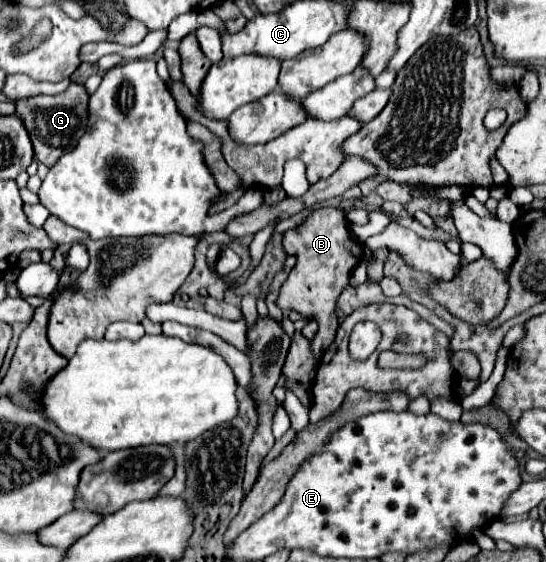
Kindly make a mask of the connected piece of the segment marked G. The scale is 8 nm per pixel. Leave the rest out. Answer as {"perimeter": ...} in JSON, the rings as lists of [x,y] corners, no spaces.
{"perimeter":[[[72,82],[64,92],[56,96],[34,96],[30,100],[22,100],[16,106],[16,112],[24,120],[24,126],[34,144],[34,156],[44,166],[52,168],[58,158],[76,148],[76,142],[84,136],[88,128],[88,98],[90,96],[86,88],[82,84]]]}

